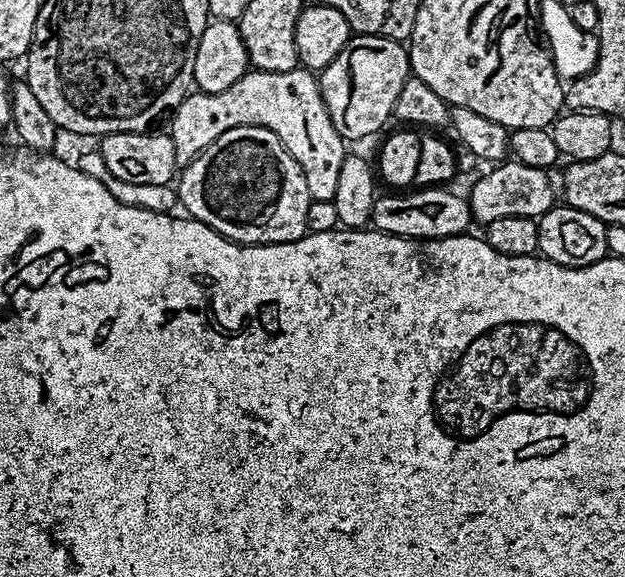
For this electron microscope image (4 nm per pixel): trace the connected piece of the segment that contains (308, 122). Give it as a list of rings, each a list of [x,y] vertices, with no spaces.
[[[305,68],[293,71],[249,71],[233,87],[225,87],[220,93],[192,92],[170,114],[171,129],[169,136],[173,139],[175,160],[180,166],[190,163],[217,135],[229,131],[233,127],[265,127],[285,143],[285,151],[297,159],[301,171],[305,175],[305,183],[309,183],[309,195],[313,201],[334,201],[337,191],[337,178],[341,175],[341,163],[345,156],[345,142],[337,127],[333,127],[333,119],[329,119],[329,111],[321,99],[319,82],[312,70]]]

